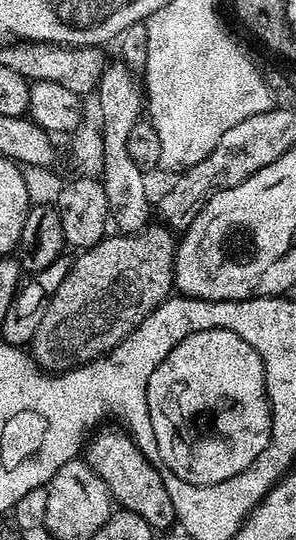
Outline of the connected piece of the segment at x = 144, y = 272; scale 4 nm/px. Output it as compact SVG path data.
M148 226L138 234L108 234L103 237L101 242L97 242L92 248L82 249L82 251L76 255L79 257L77 257L76 260L72 259L70 261L65 278L61 282L61 286L57 286L53 298L47 303L47 309L41 318L41 326L37 326L37 332L33 334L29 345L29 355L40 368L52 374L56 372L68 372L71 368L77 368L81 364L90 364L91 361L97 359L98 356L104 356L105 353L112 352L158 304L162 304L164 300L172 295L173 285L175 283L177 236L176 233L172 232L171 229L166 226L155 227L156 226Z

